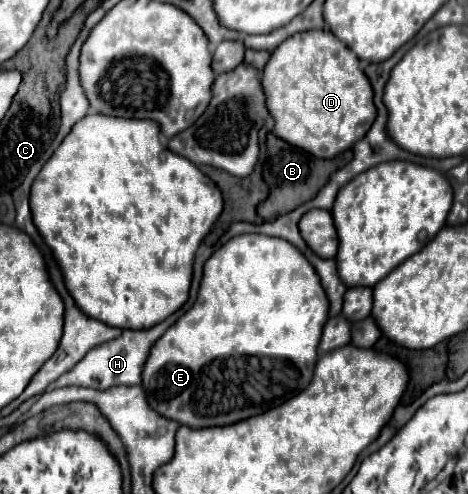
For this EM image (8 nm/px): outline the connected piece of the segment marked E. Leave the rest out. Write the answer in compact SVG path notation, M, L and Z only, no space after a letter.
M238 235L232 237L226 245L222 245L218 251L212 253L212 257L204 263L204 277L200 281L198 299L150 349L148 359L142 367L142 387L146 393L148 405L162 417L172 419L180 425L192 427L192 429L204 429L204 427L220 427L220 425L232 425L244 419L250 419L254 415L260 415L272 407L278 407L280 403L286 403L288 399L302 393L302 389L308 387L314 363L318 359L318 339L322 335L322 327L328 315L328 299L324 295L324 289L320 285L320 279L312 265L306 261L306 257L284 239L274 239L266 235Z

